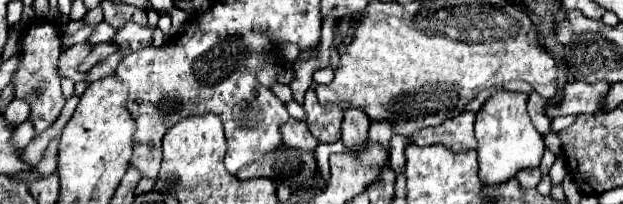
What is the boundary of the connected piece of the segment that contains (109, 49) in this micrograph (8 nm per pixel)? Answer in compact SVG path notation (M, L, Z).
M100 43L92 46L90 54L78 67L81 72L88 72L97 62L107 58L109 55L116 53L118 49L110 43Z

